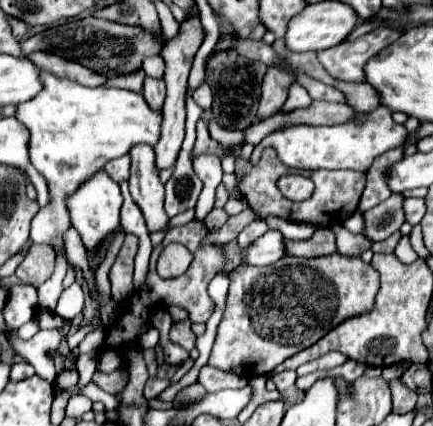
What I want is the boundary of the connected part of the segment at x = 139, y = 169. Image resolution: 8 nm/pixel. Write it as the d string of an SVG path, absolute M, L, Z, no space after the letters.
M135 146L131 152L131 178L129 190L135 204L141 208L149 232L161 232L169 226L169 216L163 210L165 188L159 180L159 172L153 166L153 148Z

